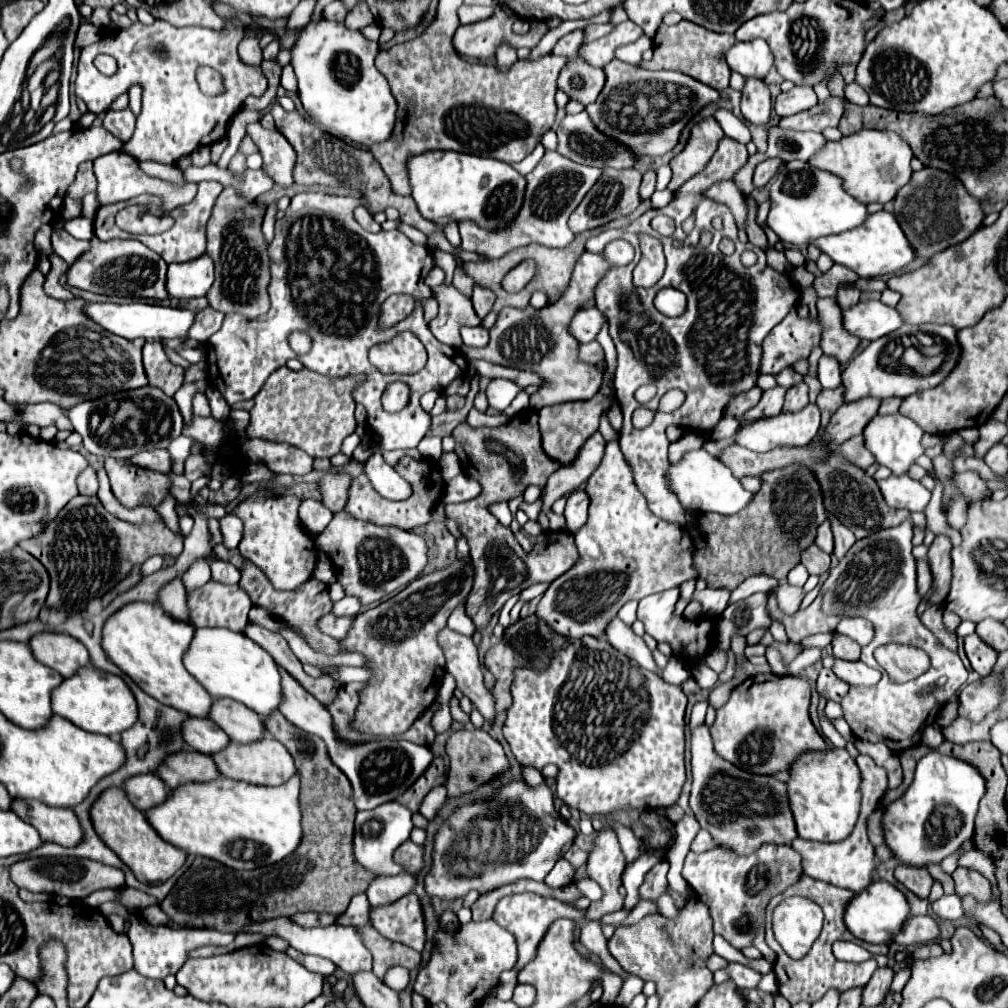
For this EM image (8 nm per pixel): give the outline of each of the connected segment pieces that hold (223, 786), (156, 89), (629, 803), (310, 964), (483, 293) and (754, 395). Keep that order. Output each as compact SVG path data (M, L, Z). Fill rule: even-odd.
M294 776L294 780L276 788L242 784L230 778L214 780L214 784L190 784L190 788L174 790L174 800L154 808L146 818L166 842L188 854L214 858L236 870L254 870L284 860L300 846L300 780Z
M156 20L152 26L144 26L144 24L136 22L134 26L122 28L118 32L104 30L102 40L98 44L90 44L90 46L82 48L82 52L80 52L78 76L74 80L74 92L78 98L82 98L86 102L88 110L96 114L96 112L106 112L110 108L110 104L114 102L114 98L124 94L132 84L136 84L136 82L142 84L142 88L144 88L142 112L136 118L136 130L134 130L132 138L123 144L122 150L132 154L138 160L156 160L160 164L174 164L174 162L178 162L178 158L192 154L196 148L220 140L226 134L230 118L242 108L244 98L248 94L260 96L266 90L266 78L262 76L260 68L246 66L238 58L236 48L238 48L238 42L242 40L242 36L244 36L244 26L240 22L228 22L226 32L214 32L214 30L198 28L198 26L176 28L162 20ZM98 54L110 54L116 58L118 70L114 76L102 76L94 68L92 60ZM200 66L210 66L222 76L222 80L224 80L222 94L208 96L200 90L198 80L196 80L196 70Z
M584 636L580 640L572 640L570 638L570 646L564 648L562 652L554 654L554 660L550 664L550 668L542 674L538 672L530 672L528 668L520 668L516 670L516 678L514 678L514 686L512 686L512 696L514 696L514 704L508 710L508 720L504 722L504 736L512 748L512 754L516 756L516 760L522 766L532 766L542 770L546 764L556 764L560 768L560 774L556 778L556 794L558 798L572 808L578 808L580 812L586 812L590 816L596 814L608 814L614 810L628 810L628 808L648 808L648 810L656 810L656 808L664 808L664 806L672 806L676 804L682 784L686 780L686 772L684 772L684 710L686 710L686 694L682 692L680 686L672 686L668 682L664 682L656 672L646 672L644 668L638 668L638 664L634 664L634 660L622 656L618 650L610 648L610 644L606 640L598 640L592 636Z
M290 948L286 954L290 954L294 960L302 962L310 972L318 972L318 974L334 974L336 972L336 964L326 960L326 958L320 958L320 956L306 956L306 954L300 954L298 950Z
M474 284L474 290L472 290L472 304L474 304L474 310L476 310L478 318L484 318L484 316L492 310L494 300L496 300L496 294L494 294L490 288L484 288L484 286Z
M758 386L750 392L744 392L742 396L736 396L734 404L730 404L730 408L726 408L726 414L732 414L734 418L740 418L744 412L748 412L750 408L754 408L758 404L760 396L762 396L762 390Z

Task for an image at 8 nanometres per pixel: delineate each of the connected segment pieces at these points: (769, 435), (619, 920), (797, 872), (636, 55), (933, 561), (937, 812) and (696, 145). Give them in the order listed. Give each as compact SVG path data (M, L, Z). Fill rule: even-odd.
M808 404L802 412L780 414L774 420L758 420L758 424L748 424L738 430L736 442L752 452L770 452L776 446L806 446L820 428L820 410L816 404Z
M618 910L618 912L612 912L612 914L606 914L600 918L600 924L612 924L612 926L622 926L624 920L630 916L632 910Z
M764 844L750 856L738 856L724 846L702 854L688 852L682 876L696 896L710 908L716 934L722 934L734 948L754 946L768 962L776 960L774 950L764 942L766 906L802 876L802 858L790 844Z
M642 36L640 40L618 48L616 50L616 58L624 60L624 62L630 62L630 64L640 64L642 62L642 52L648 50L648 48L652 48L652 42L646 36Z
M944 534L936 536L930 546L930 552L928 552L928 562L932 568L932 576L934 576L934 584L932 584L934 594L930 596L930 604L942 604L950 590L950 578L952 578L950 552L952 552L950 538Z
M936 748L930 750L932 752L918 760L914 782L904 798L892 802L884 814L886 844L900 862L914 866L926 866L928 862L938 864L960 848L962 842L970 840L976 816L976 808L970 808L970 790L986 790L986 778L974 764L950 754L940 754Z
M706 118L698 126L694 126L686 148L670 160L670 168L672 168L674 176L668 184L668 188L674 192L686 180L700 174L706 168L706 164L710 162L710 158L714 156L720 140L724 136L726 134L716 118Z

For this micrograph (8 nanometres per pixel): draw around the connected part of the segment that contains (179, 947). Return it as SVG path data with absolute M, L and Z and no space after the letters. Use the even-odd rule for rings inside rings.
M112 902L102 904L99 910L105 917L115 913L130 922L130 928L128 928L126 934L128 934L128 938L132 942L132 948L134 948L134 970L138 970L146 978L164 980L168 974L176 974L184 966L184 962L190 958L190 952L196 950L196 948L202 948L202 946L228 946L228 944L234 942L234 936L214 932L214 930L208 930L208 928L204 928L204 930L190 930L190 928L172 930L170 926L152 926L140 914L130 914L122 906L112 904Z

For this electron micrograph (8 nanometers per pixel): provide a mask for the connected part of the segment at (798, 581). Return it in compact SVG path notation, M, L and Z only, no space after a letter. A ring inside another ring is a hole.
M802 564L794 566L794 568L790 570L790 574L788 574L788 584L792 584L792 586L802 588L806 580L808 580L808 570L806 570Z

